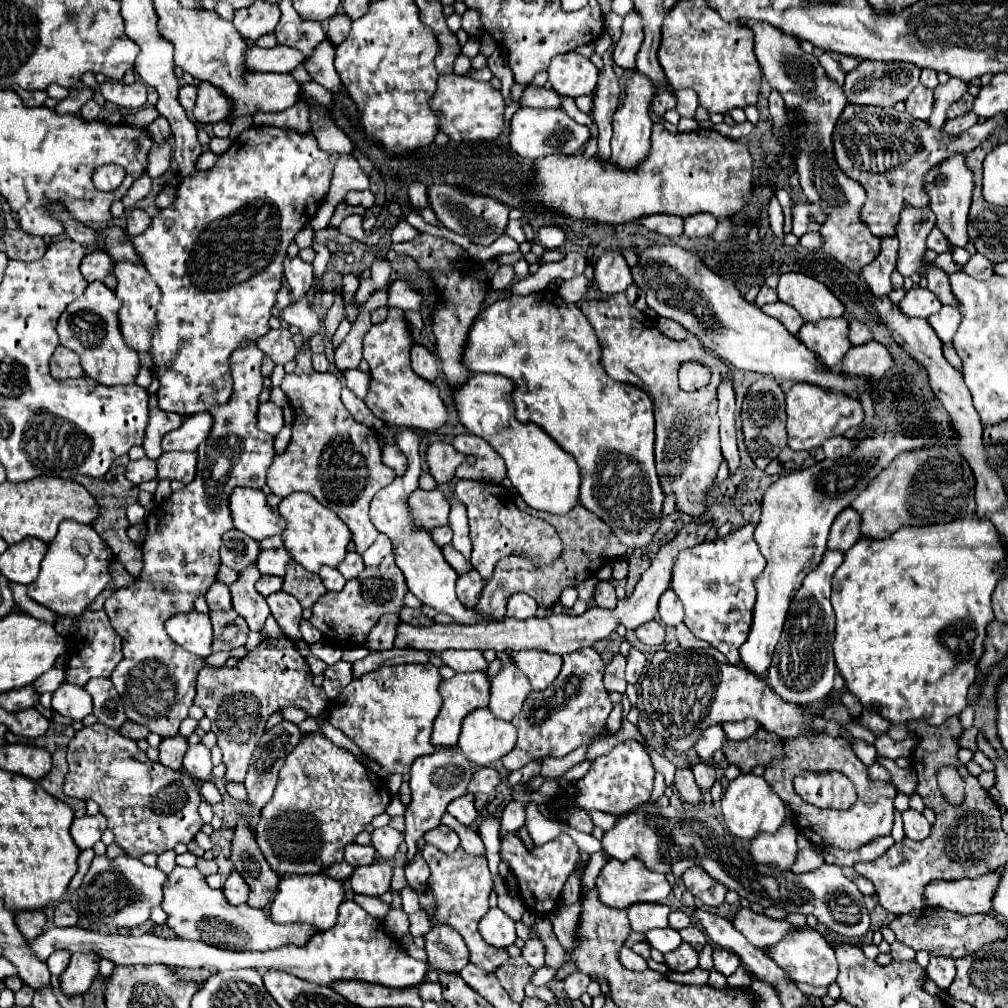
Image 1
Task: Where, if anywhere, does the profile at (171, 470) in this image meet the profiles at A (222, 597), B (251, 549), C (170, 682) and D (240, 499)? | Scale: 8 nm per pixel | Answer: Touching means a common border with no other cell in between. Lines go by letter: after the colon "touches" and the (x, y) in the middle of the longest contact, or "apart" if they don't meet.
A: apart
B: apart
C: touches (195, 469)
D: apart

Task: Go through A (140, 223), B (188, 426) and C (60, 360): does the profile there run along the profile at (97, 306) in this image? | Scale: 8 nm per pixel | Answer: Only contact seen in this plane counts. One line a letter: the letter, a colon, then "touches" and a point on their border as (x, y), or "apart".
A: apart
B: apart
C: touches (77, 354)

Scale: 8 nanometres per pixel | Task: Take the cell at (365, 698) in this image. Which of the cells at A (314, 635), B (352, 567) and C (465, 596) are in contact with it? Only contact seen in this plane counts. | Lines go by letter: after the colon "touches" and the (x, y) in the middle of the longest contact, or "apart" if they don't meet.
A: apart
B: apart
C: apart

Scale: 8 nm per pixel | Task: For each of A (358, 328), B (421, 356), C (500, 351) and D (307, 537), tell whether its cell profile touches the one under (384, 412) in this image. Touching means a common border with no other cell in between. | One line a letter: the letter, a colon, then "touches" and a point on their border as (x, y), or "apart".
A: touches (362, 342)
B: touches (414, 370)
C: apart
D: apart

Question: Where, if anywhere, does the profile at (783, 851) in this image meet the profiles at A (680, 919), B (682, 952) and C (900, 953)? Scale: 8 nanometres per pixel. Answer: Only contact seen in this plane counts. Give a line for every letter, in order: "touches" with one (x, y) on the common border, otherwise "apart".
A: apart
B: apart
C: apart

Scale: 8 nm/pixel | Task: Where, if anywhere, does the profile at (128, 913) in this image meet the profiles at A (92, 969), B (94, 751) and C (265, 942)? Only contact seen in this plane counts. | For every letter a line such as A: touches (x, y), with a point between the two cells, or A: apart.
A: apart
B: touches (131, 857)
C: touches (162, 890)

